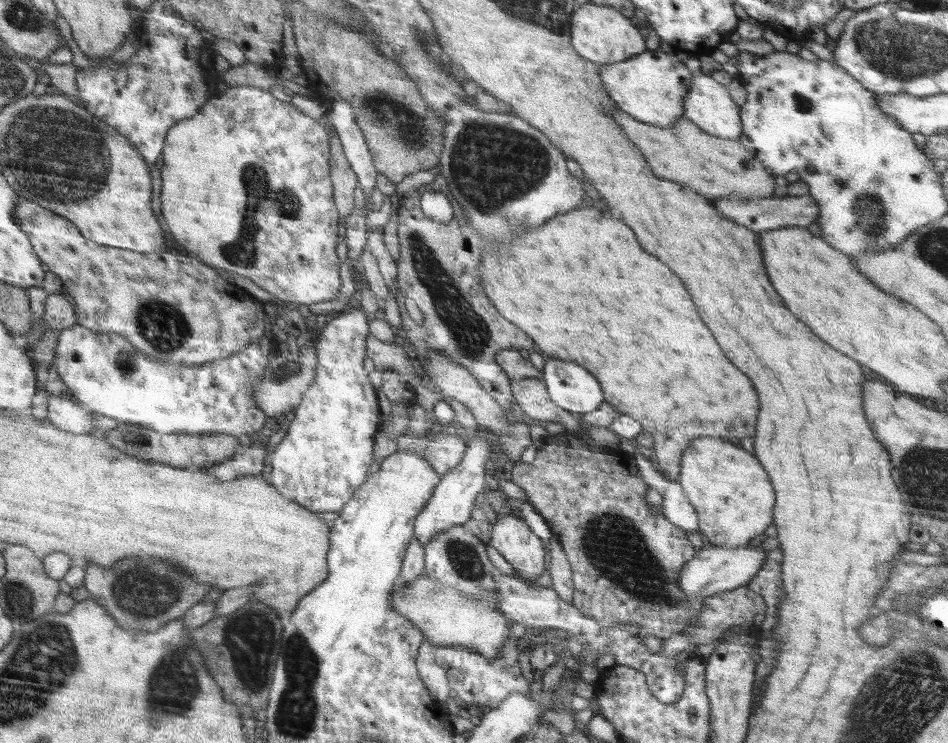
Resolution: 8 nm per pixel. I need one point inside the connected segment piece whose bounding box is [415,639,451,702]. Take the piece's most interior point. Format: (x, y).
(431, 674)

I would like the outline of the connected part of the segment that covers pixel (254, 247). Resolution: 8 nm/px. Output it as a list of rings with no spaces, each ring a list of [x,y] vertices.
[[[252,85],[229,87],[223,95],[214,96],[195,117],[180,121],[168,135],[162,158],[165,162],[162,170],[164,172],[162,174],[164,180],[164,196],[162,196],[164,210],[162,212],[166,214],[170,222],[172,234],[174,236],[178,234],[178,244],[183,247],[184,251],[200,258],[202,262],[210,266],[224,268],[234,274],[250,278],[254,284],[289,304],[309,305],[322,301],[342,300],[338,292],[340,290],[340,274],[338,274],[340,258],[336,254],[340,214],[335,204],[334,182],[331,180],[331,172],[328,172],[328,168],[331,168],[328,166],[328,156],[331,156],[328,154],[328,134],[318,124],[318,120],[312,120],[309,116],[298,112],[294,105],[290,106],[274,98],[269,90]]]

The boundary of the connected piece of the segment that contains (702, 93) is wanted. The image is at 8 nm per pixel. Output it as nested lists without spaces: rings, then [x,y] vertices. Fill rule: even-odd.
[[[700,72],[695,73],[695,75],[696,90],[692,90],[692,98],[688,98],[688,116],[684,114],[684,117],[690,119],[693,123],[696,123],[696,126],[716,138],[738,140],[743,132],[742,111],[740,110],[740,107],[731,100],[727,85],[716,82],[716,80],[710,75],[704,75]]]

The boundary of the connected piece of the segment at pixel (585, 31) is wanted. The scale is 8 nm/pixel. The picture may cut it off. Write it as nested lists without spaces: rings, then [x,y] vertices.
[[[590,2],[580,5],[571,16],[571,46],[589,62],[600,66],[612,65],[628,61],[638,54],[646,53],[644,38],[638,28],[632,26],[628,16],[608,6],[600,6]]]

